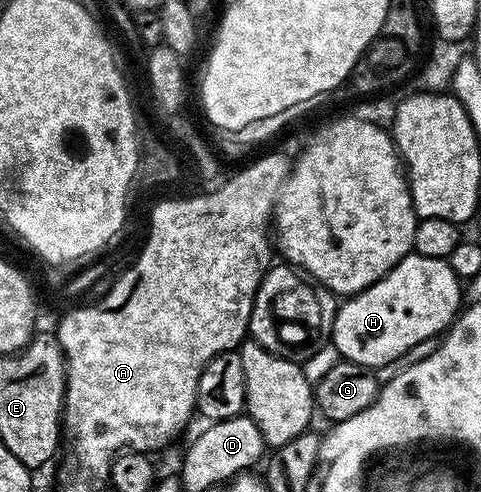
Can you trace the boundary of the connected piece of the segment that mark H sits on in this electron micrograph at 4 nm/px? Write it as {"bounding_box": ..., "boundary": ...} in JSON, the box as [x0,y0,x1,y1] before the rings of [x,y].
{"bounding_box":[330,251,461,367],"boundary":[[[412,251],[402,257],[380,281],[346,298],[336,308],[330,340],[335,341],[335,349],[342,360],[378,367],[405,355],[405,351],[409,351],[409,347],[417,347],[417,343],[438,338],[460,312],[459,297],[461,301],[460,278],[455,276],[455,272],[447,266],[446,261],[429,259]]]}

